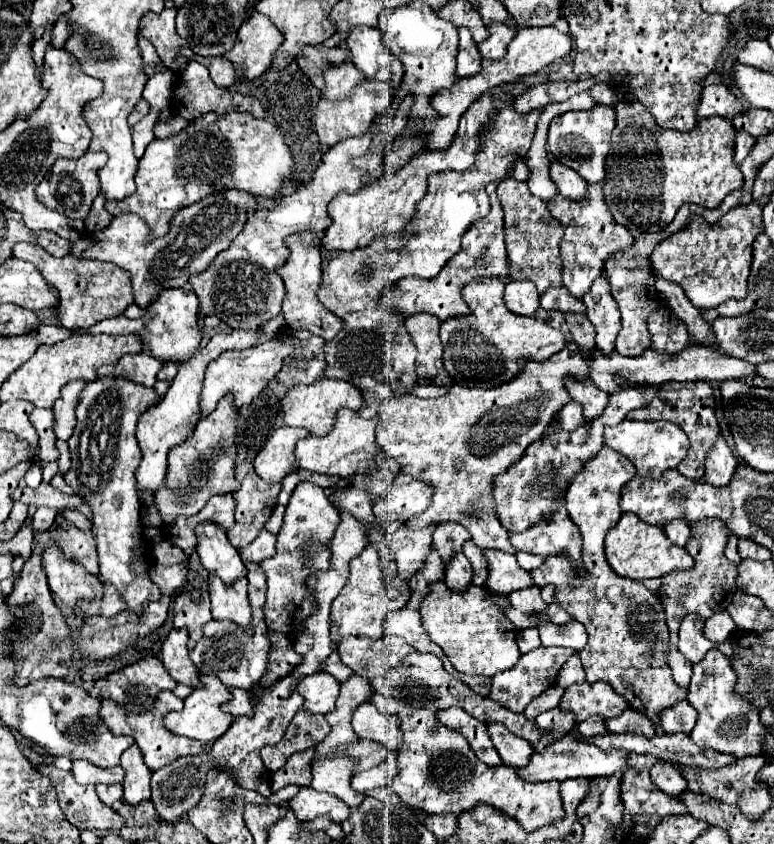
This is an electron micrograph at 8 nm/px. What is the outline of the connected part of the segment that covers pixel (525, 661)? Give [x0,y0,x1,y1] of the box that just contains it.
[489,646,577,712]

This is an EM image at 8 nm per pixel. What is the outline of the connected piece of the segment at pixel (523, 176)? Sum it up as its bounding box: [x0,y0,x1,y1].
[509,159,531,181]

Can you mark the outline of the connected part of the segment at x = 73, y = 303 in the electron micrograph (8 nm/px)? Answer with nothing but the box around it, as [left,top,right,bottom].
[13,242,133,328]

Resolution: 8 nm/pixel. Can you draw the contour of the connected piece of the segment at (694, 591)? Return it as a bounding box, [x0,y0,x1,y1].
[661,520,737,688]

